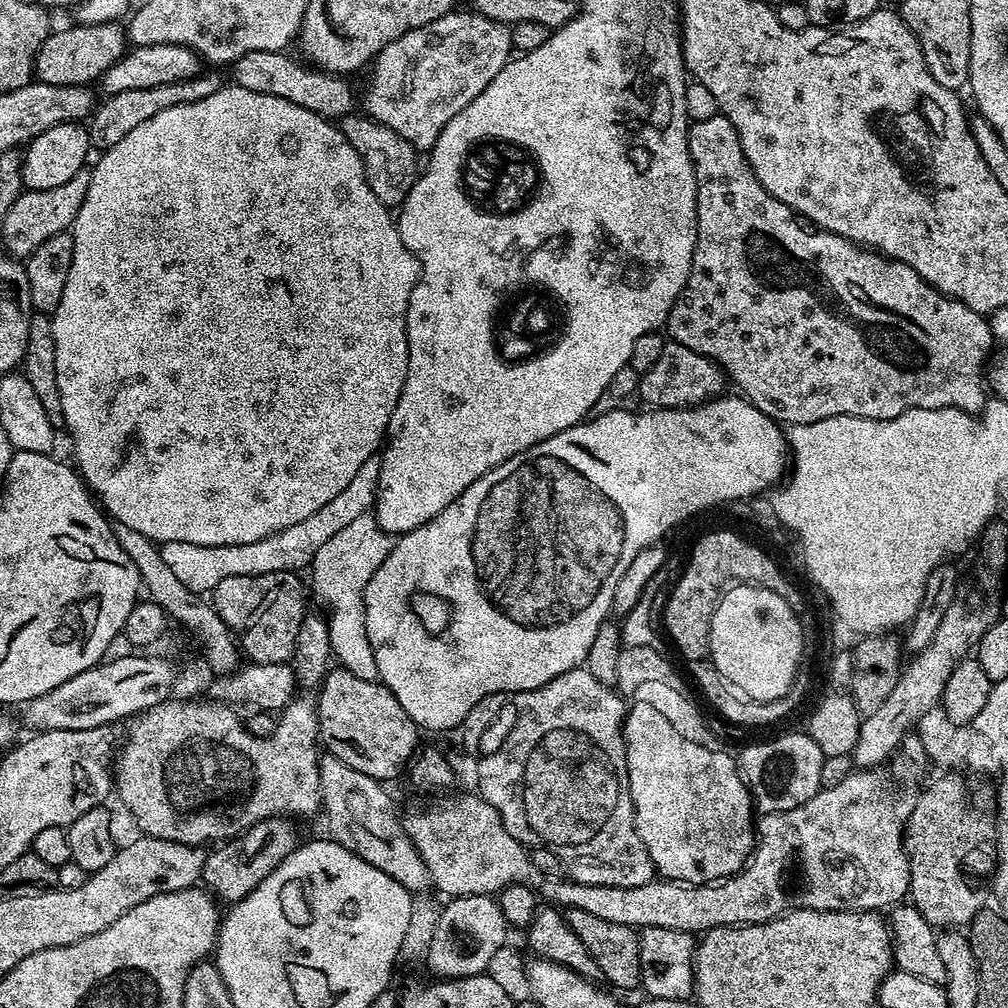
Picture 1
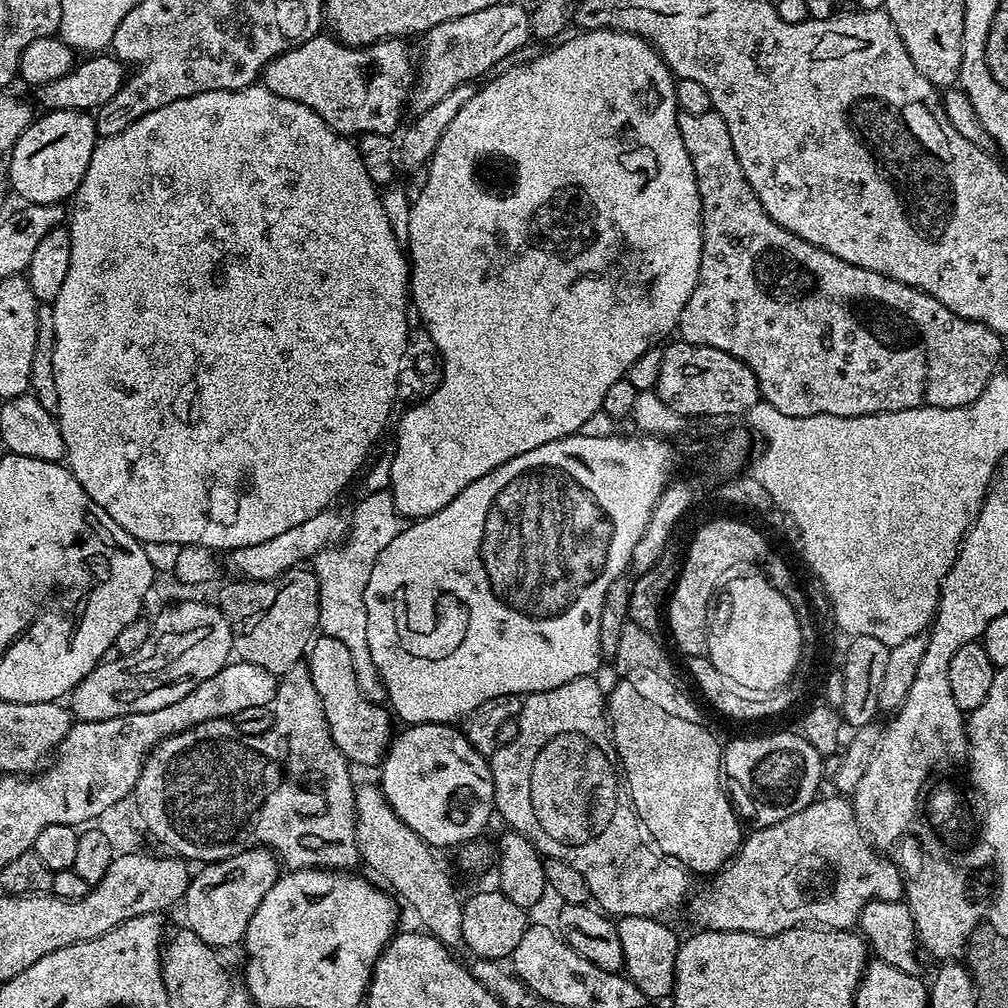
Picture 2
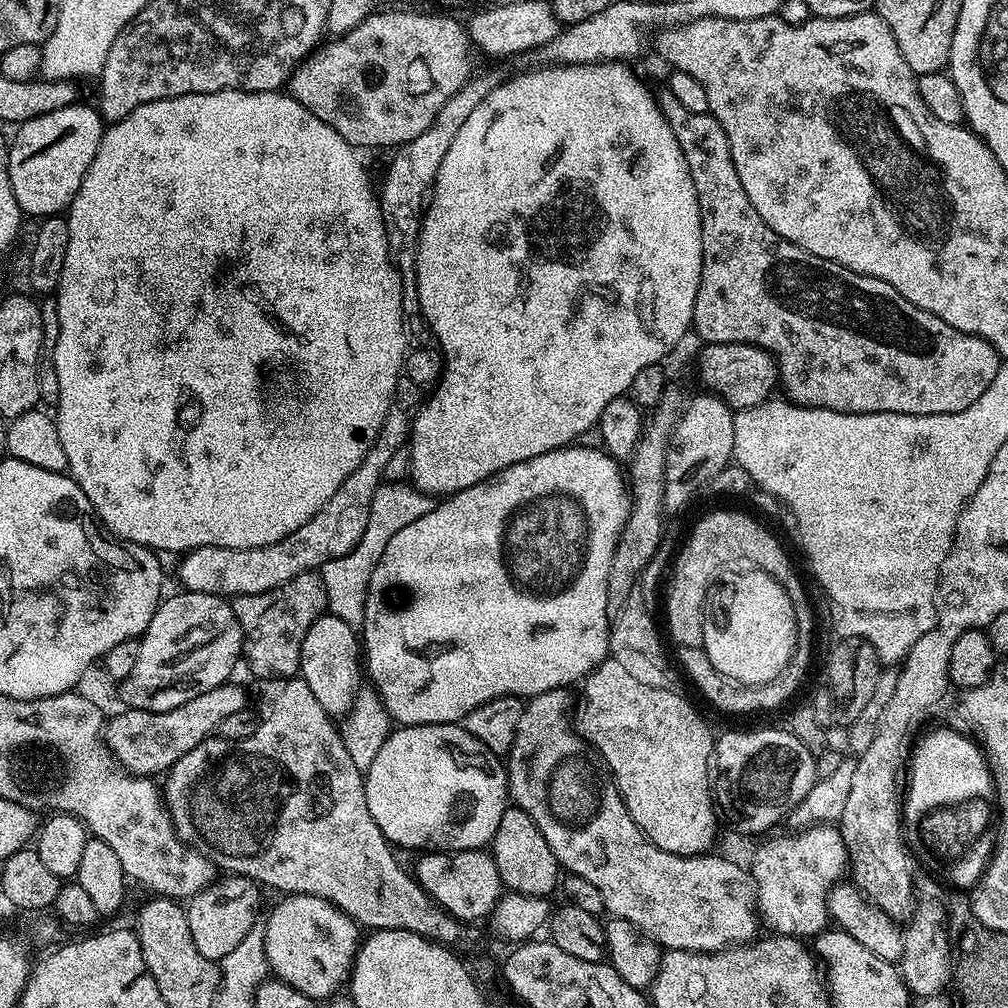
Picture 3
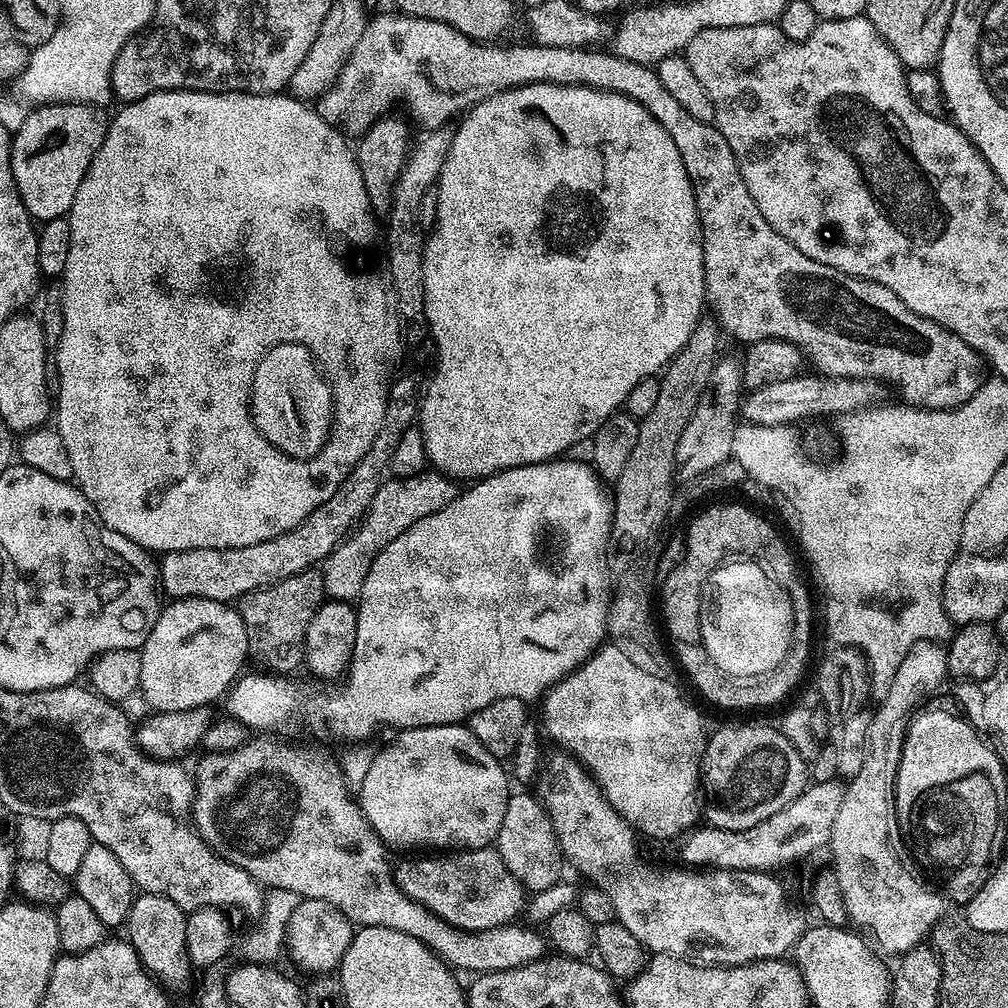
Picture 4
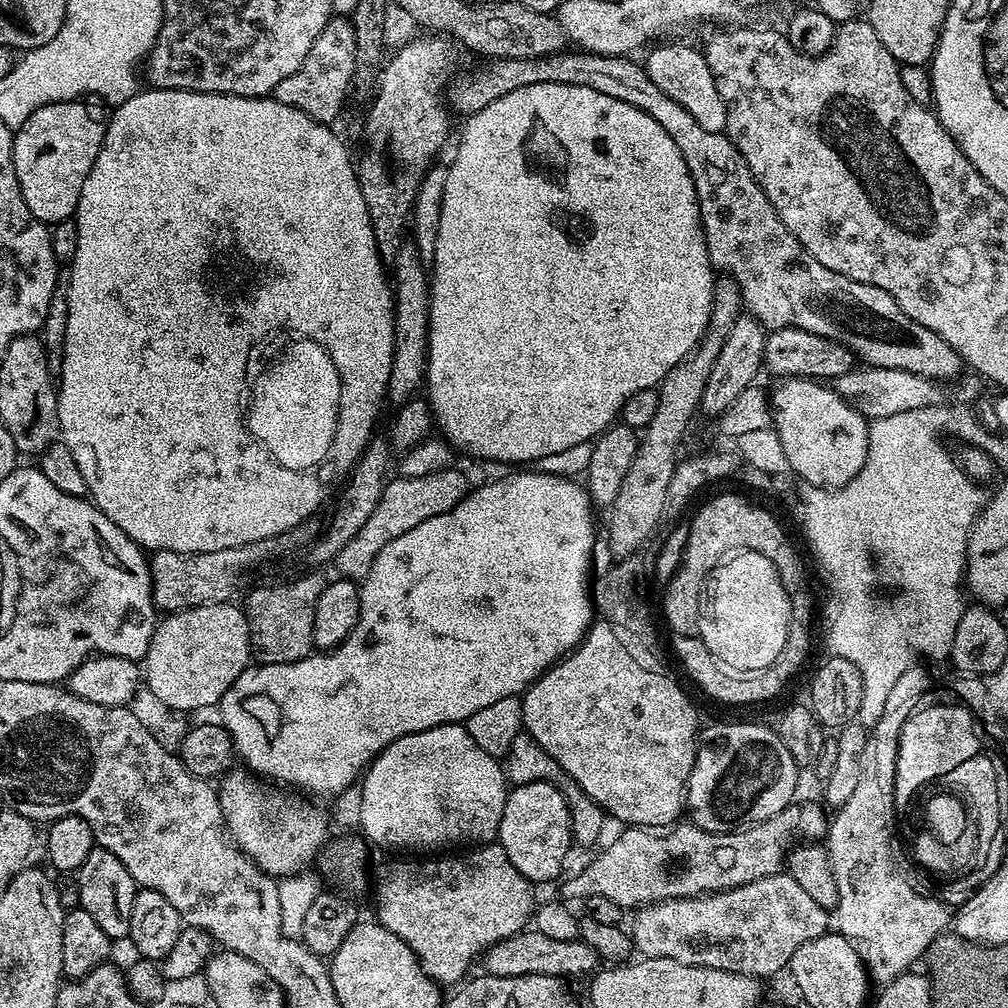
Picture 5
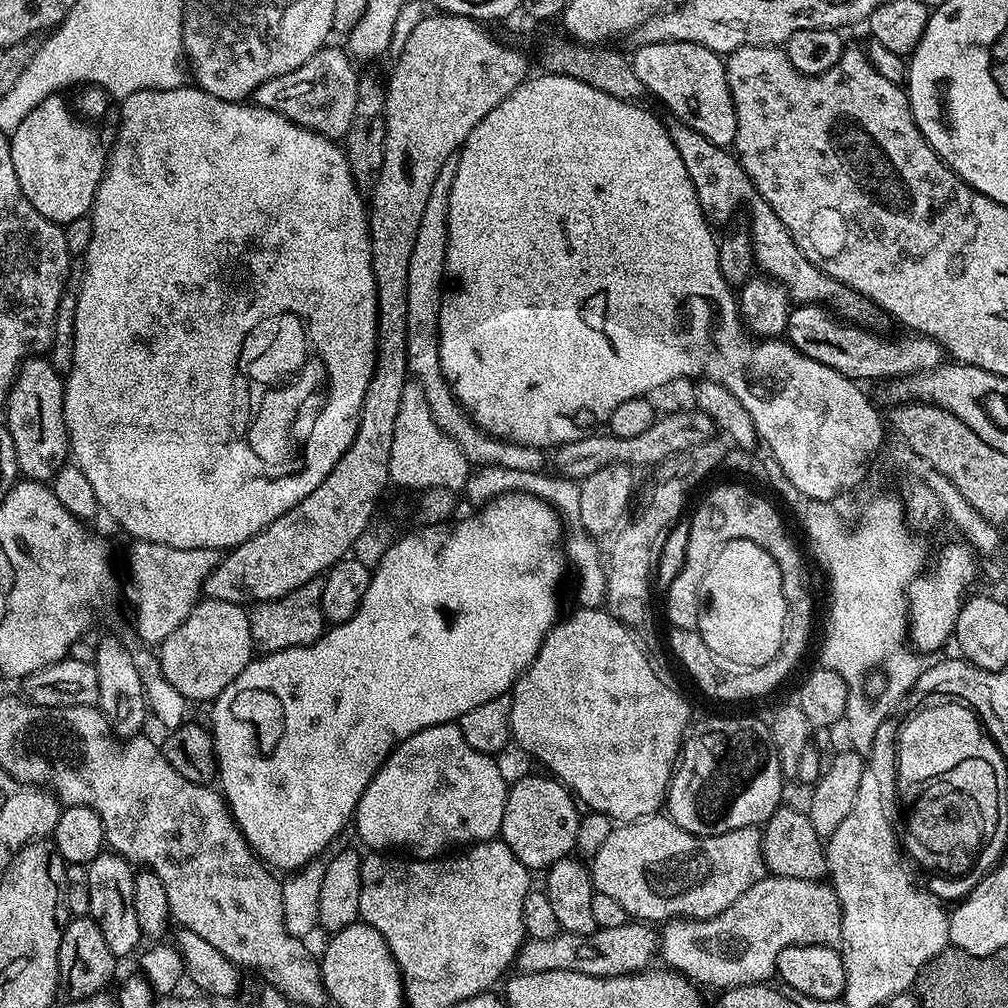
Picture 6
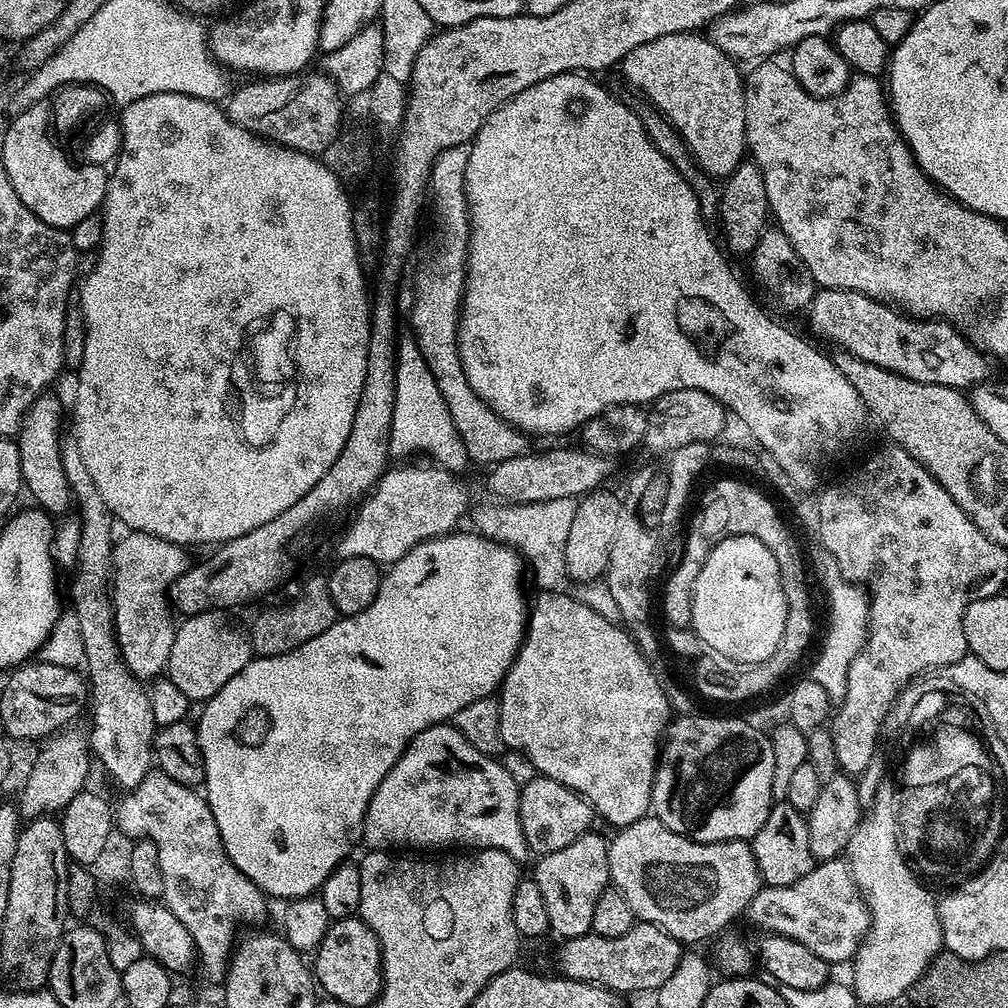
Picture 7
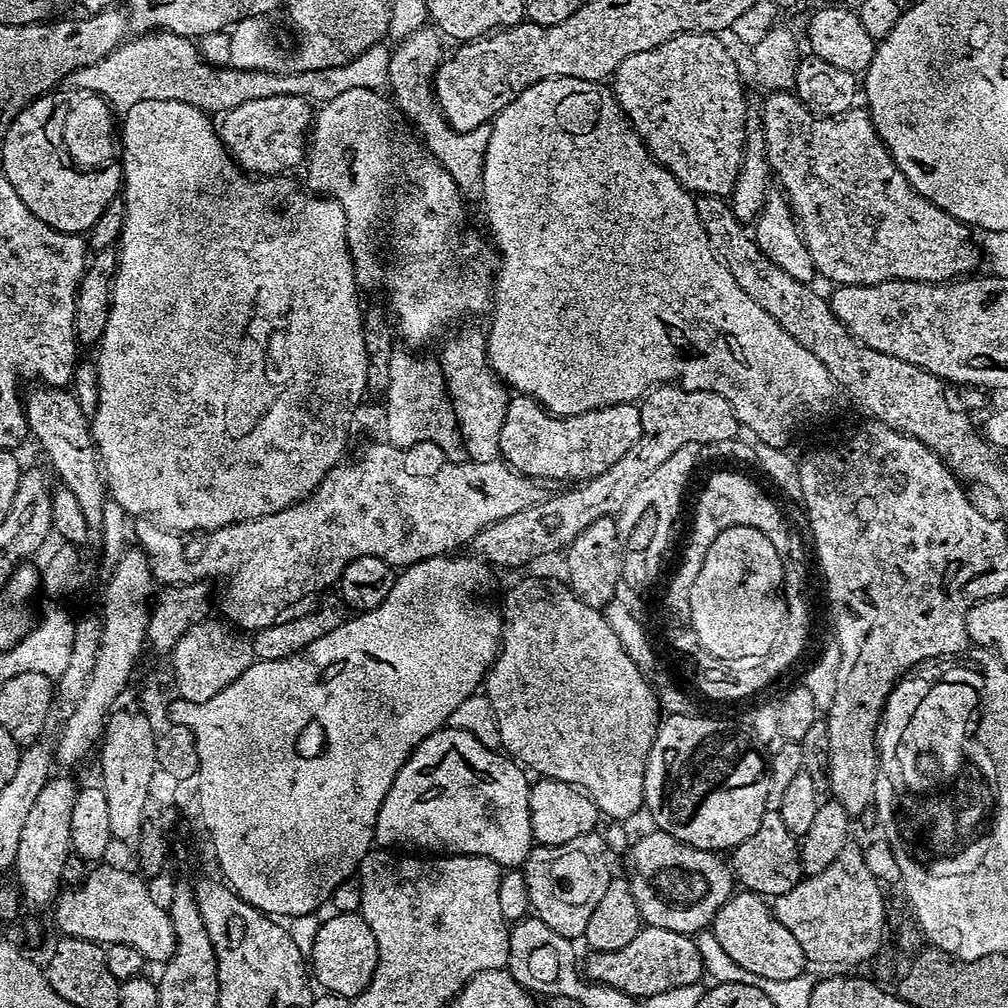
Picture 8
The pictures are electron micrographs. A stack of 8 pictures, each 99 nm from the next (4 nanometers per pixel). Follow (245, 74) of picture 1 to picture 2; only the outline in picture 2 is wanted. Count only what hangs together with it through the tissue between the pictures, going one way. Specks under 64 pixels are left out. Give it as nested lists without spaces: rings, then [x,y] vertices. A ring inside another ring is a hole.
[[[318,34],[290,50],[286,50],[267,64],[262,73],[263,87],[269,88],[278,98],[290,98],[290,102],[302,102],[326,126],[349,138],[359,138],[378,134],[391,137],[396,127],[401,127],[400,119],[406,112],[406,101],[410,96],[410,89],[414,83],[414,60],[408,57],[404,49],[405,41],[379,40],[376,44],[368,44],[364,48],[351,48],[349,44],[341,44],[331,34]]]

